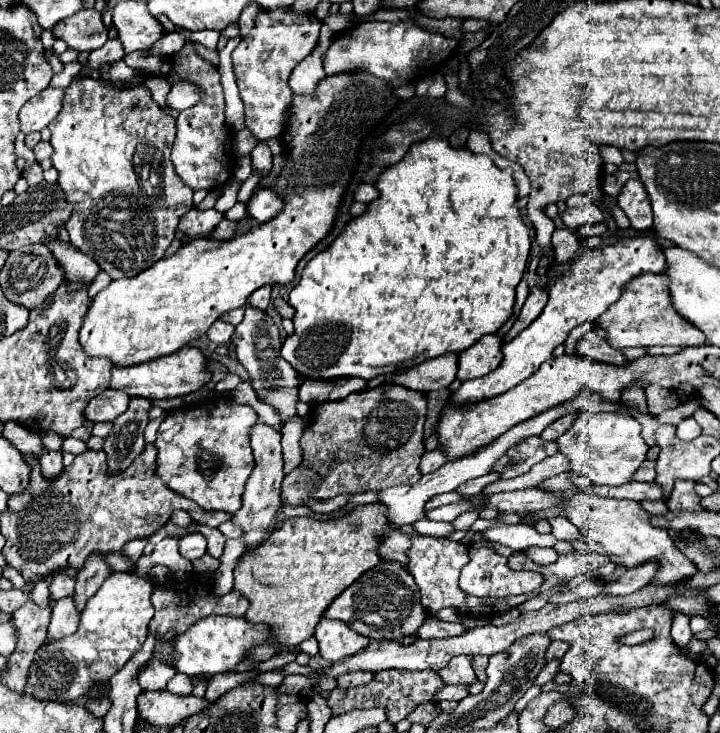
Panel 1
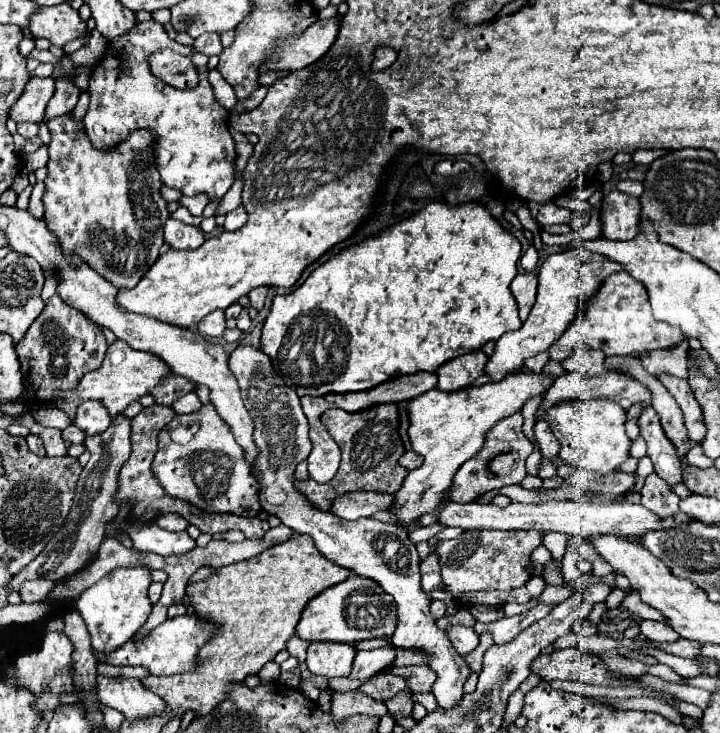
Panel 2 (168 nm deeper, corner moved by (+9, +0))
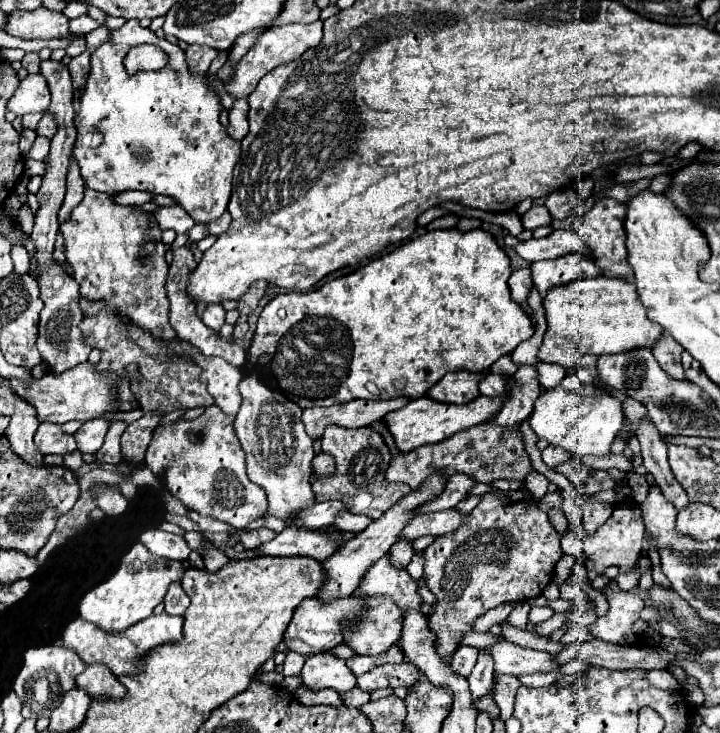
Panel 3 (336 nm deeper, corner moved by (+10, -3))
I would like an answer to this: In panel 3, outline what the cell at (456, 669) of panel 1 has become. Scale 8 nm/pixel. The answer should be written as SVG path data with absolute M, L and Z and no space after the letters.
M410 662L384 664L358 676L356 686L364 692L374 692L378 688L398 688L398 686L410 688L418 682L418 678L420 678L420 670Z

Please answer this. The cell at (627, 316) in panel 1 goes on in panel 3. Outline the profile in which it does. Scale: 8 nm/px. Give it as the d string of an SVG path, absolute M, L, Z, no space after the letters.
M586 278L586 280L574 280L564 286L556 286L548 292L544 298L544 310L548 320L548 330L544 336L544 344L540 346L538 360L540 362L554 362L560 364L564 370L572 370L576 362L584 354L622 354L624 350L636 350L636 348L652 348L654 342L662 336L662 326L656 322L650 322L646 316L646 308L642 306L636 286L624 278Z

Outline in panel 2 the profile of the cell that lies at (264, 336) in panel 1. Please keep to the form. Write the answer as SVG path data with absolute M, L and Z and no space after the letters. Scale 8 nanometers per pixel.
M239 345L229 357L229 369L239 381L243 403L255 423L253 441L259 449L255 471L263 485L259 493L263 509L269 515L279 517L281 523L295 533L309 535L315 547L335 565L345 567L359 577L373 579L385 593L393 595L397 609L397 629L391 637L391 645L403 651L425 651L429 655L427 665L437 673L437 683L433 685L431 693L435 695L439 707L449 711L459 705L459 701L463 699L463 683L469 679L471 669L451 645L447 629L439 629L435 617L429 611L431 599L421 589L419 555L415 545L409 541L407 531L371 517L345 521L331 515L329 511L319 511L317 507L313 507L311 501L305 499L293 483L295 467L311 453L309 425L307 417L301 411L299 397L295 395L295 391L291 391L291 387L283 383L283 379L273 371L271 359L267 359L267 355L263 355L263 351L259 349Z

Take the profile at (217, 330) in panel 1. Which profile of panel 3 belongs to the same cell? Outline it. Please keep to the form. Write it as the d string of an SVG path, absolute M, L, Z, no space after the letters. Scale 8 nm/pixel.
M214 304L214 306L206 306L204 308L204 314L202 314L202 322L212 328L214 332L220 332L220 328L224 326L224 316L226 316L226 310L220 306L220 304Z

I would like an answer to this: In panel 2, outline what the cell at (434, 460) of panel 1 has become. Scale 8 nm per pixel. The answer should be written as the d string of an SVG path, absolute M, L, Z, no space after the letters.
M405 451L405 453L399 457L399 465L401 465L401 467L405 467L407 471L417 469L421 463L423 463L423 459L421 459L415 451Z

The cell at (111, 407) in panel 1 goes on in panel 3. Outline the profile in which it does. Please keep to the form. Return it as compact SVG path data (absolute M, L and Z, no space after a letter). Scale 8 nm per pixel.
M104 418L86 420L74 434L76 442L78 442L78 450L96 454L104 442L106 432L108 432L108 420L104 420Z

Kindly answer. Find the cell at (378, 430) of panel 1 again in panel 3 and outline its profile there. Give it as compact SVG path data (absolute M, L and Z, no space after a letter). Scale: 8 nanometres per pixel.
M326 426L322 442L324 442L324 452L330 452L336 460L336 474L332 478L322 478L312 484L316 502L342 500L346 502L352 514L362 514L376 520L398 498L410 492L410 486L402 482L386 482L386 468L392 456L382 434L376 432L374 428L364 426L358 430L346 430L340 426Z

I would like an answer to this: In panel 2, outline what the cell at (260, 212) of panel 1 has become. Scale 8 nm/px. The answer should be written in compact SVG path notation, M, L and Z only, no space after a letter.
M237 207L235 211L227 213L223 227L225 227L225 229L239 229L245 221L247 221L247 213L243 211L243 207Z

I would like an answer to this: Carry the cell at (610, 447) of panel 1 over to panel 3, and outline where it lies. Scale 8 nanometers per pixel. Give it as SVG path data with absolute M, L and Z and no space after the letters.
M566 374L556 388L544 390L538 396L538 400L534 404L534 412L530 416L530 426L538 438L544 438L544 440L548 440L548 444L568 450L572 454L572 458L576 458L576 460L580 460L582 456L588 456L588 454L592 454L592 456L610 454L610 446L612 446L618 430L622 428L622 424L624 424L622 402L618 398L614 398L612 394L608 394L606 390L598 390L596 386L582 384L576 374Z

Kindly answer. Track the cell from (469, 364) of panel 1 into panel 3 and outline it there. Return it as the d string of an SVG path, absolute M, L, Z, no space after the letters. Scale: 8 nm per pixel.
M456 370L454 374L446 374L446 378L442 378L442 382L438 382L438 386L432 386L428 396L438 402L466 404L480 394L478 384L488 374L490 374L488 370L482 374L470 374L470 370Z

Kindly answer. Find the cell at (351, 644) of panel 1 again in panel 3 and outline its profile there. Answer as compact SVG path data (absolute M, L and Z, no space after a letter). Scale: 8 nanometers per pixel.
M320 652L306 658L302 682L314 690L332 688L342 694L356 686L356 676L346 666L346 660L334 656L332 652Z

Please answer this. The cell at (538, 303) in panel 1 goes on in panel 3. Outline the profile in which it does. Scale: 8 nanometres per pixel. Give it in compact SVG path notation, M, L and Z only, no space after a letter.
M520 268L520 270L514 270L510 280L508 280L508 286L510 286L510 294L514 298L516 304L524 304L528 300L528 294L532 290L532 272L530 268Z

